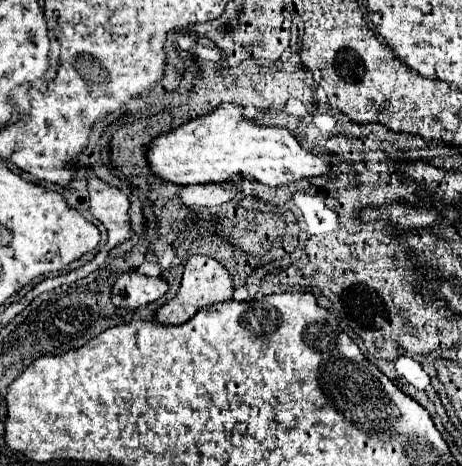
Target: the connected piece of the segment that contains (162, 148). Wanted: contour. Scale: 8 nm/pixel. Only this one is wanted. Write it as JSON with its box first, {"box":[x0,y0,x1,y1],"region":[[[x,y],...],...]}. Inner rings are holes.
{"box":[146,103,330,185],"region":[[[234,103],[218,105],[206,115],[194,117],[168,133],[156,135],[146,147],[146,159],[156,177],[176,185],[224,183],[234,175],[260,181],[264,185],[286,185],[302,177],[324,175],[330,163],[300,147],[298,139],[284,127],[260,127],[242,117],[242,107]]]}

